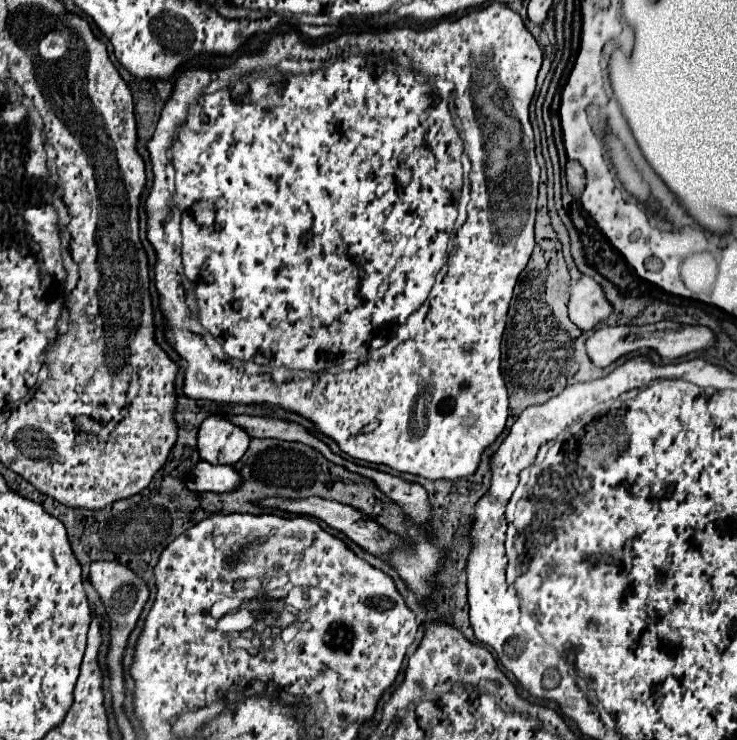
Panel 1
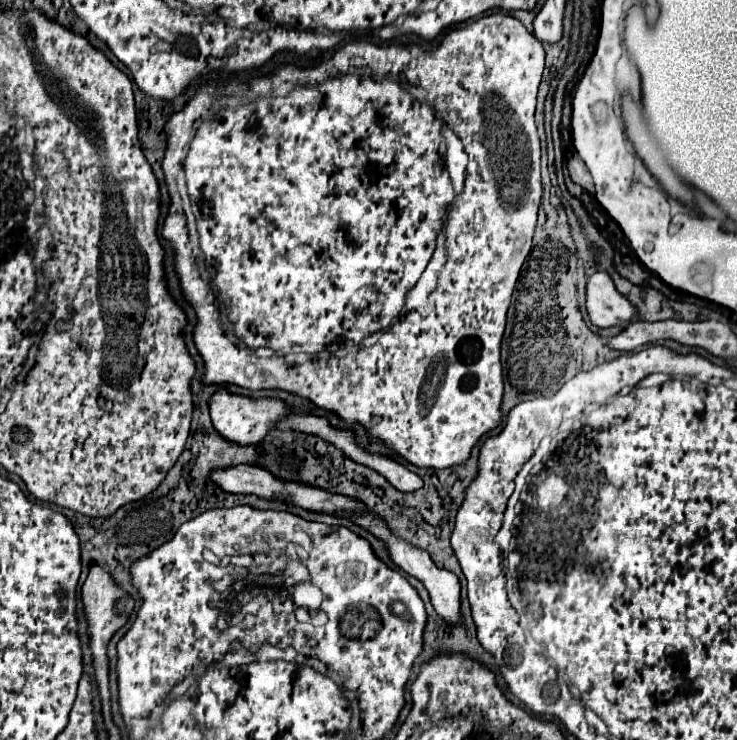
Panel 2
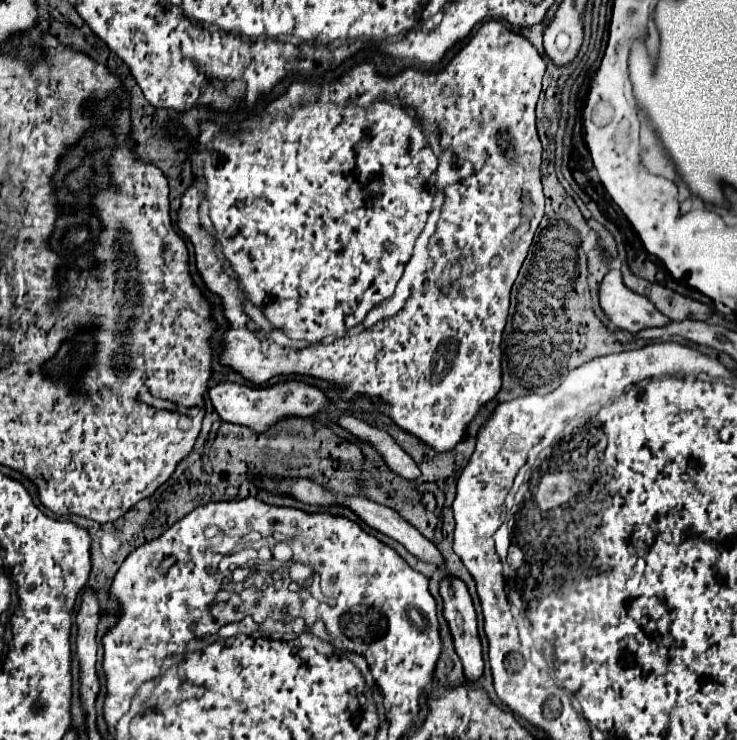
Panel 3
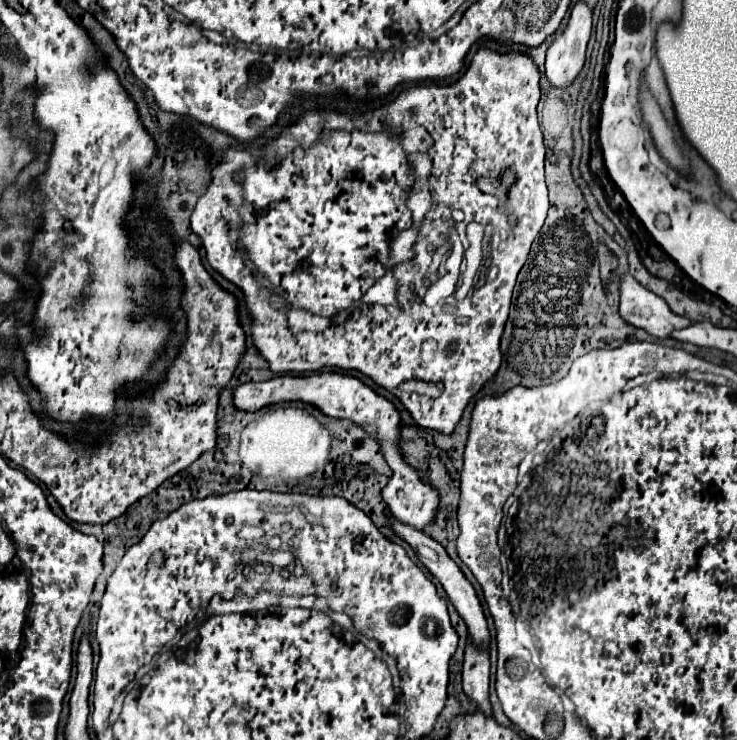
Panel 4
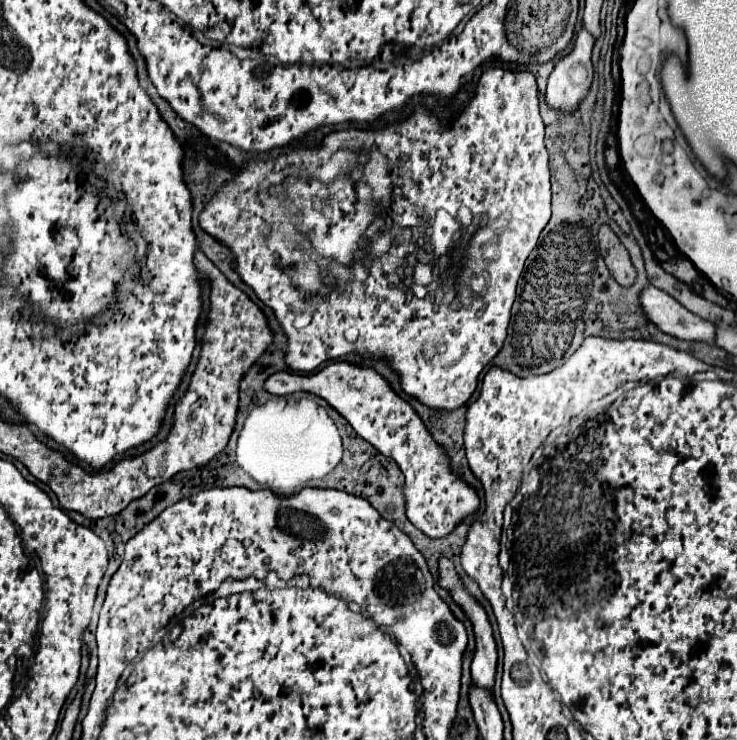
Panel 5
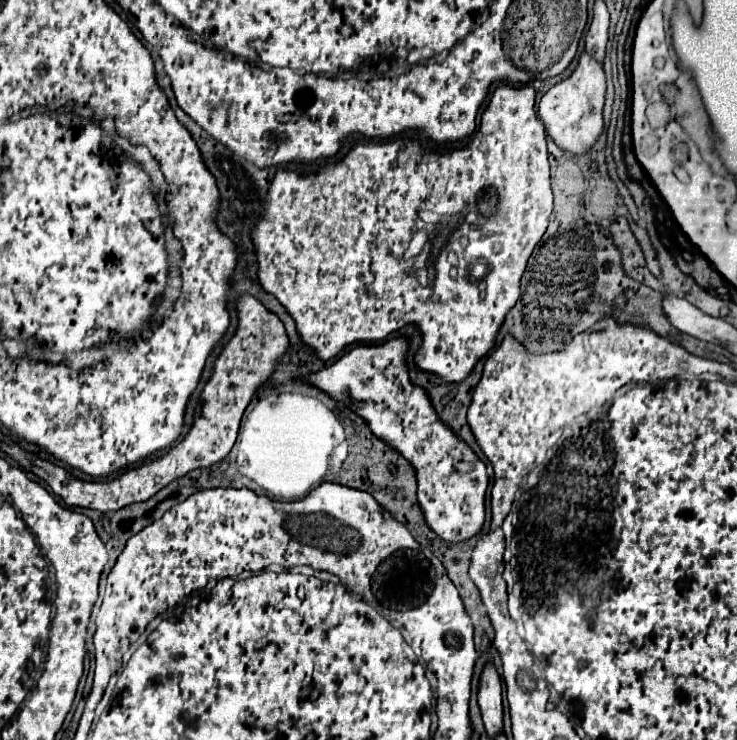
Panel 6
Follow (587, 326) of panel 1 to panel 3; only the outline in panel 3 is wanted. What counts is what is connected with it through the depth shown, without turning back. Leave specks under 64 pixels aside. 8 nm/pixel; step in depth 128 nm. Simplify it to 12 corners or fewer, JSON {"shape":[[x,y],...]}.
{"shape":[[620,270],[600,284],[600,306],[632,334],[670,322]]}

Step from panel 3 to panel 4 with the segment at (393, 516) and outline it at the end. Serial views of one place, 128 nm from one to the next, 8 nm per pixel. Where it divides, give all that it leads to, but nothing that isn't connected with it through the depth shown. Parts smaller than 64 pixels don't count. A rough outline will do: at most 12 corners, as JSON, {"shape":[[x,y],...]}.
{"shape":[[392,520],[440,580],[476,648],[490,646],[490,630],[474,586],[424,532]]}

